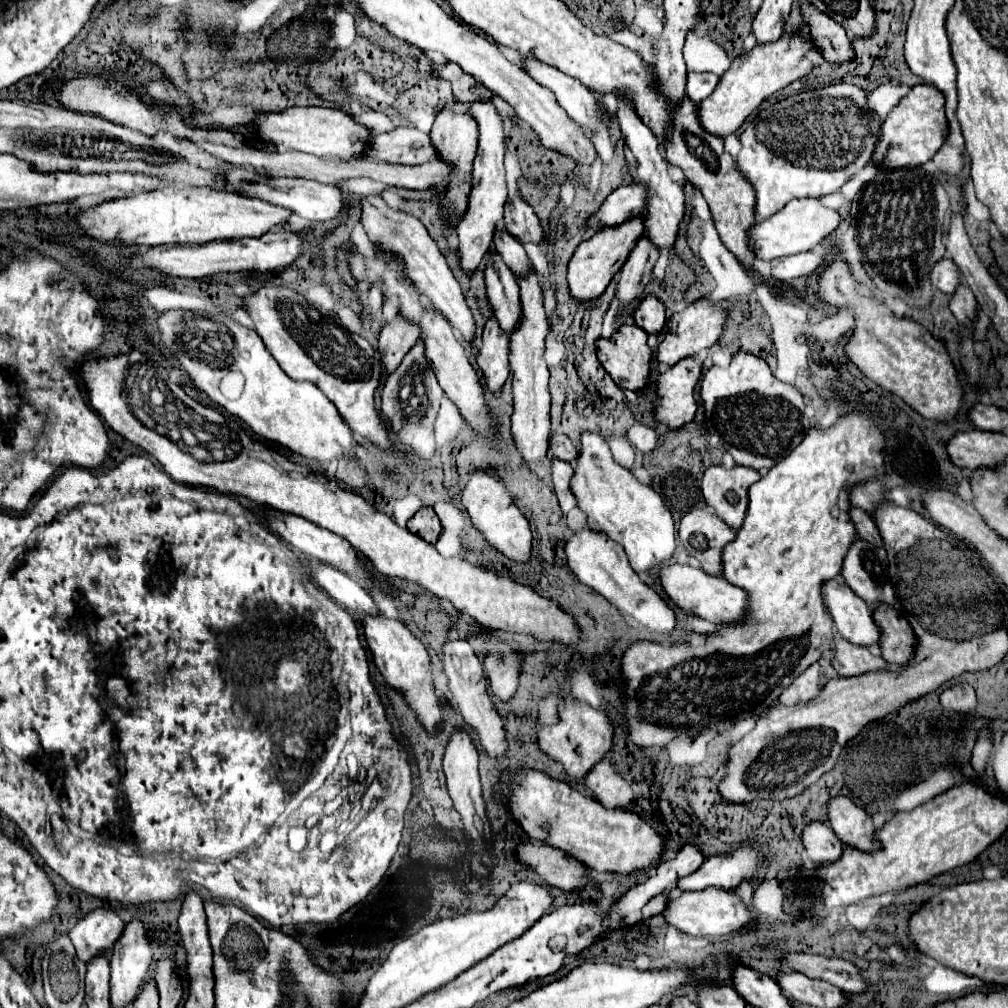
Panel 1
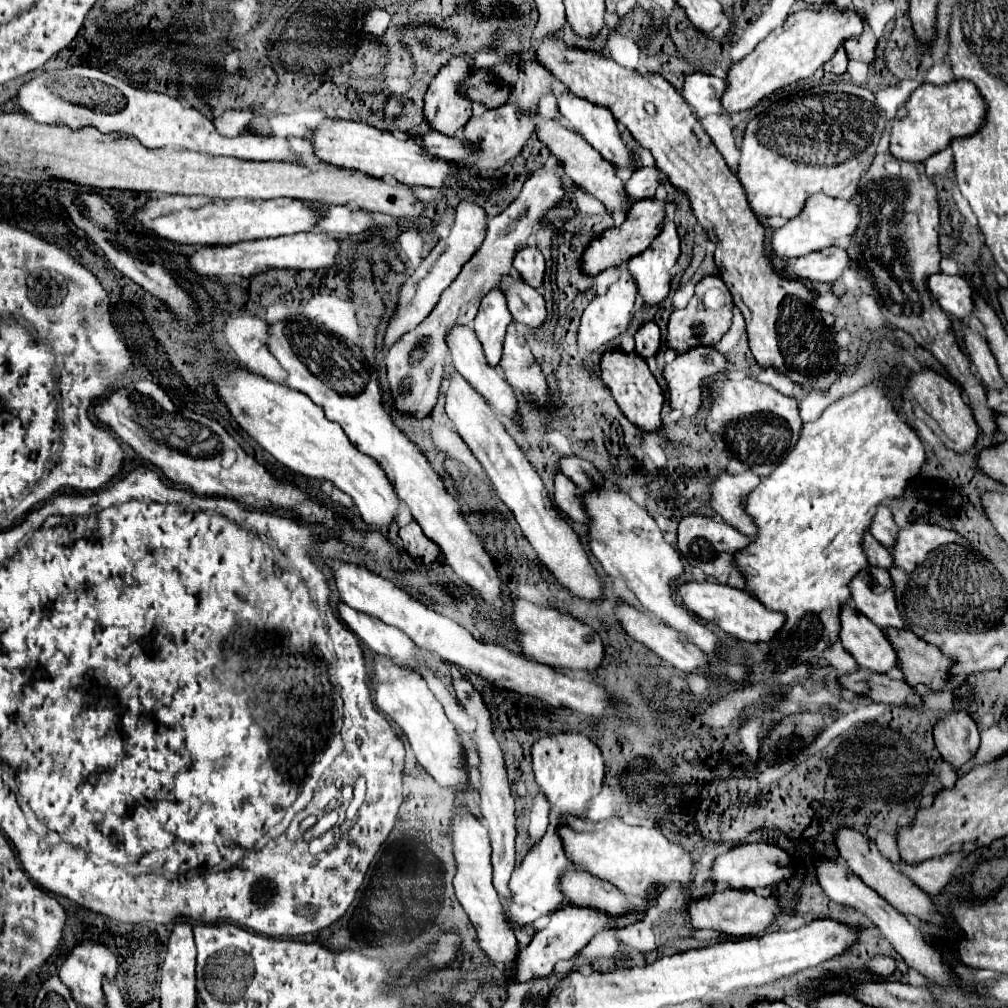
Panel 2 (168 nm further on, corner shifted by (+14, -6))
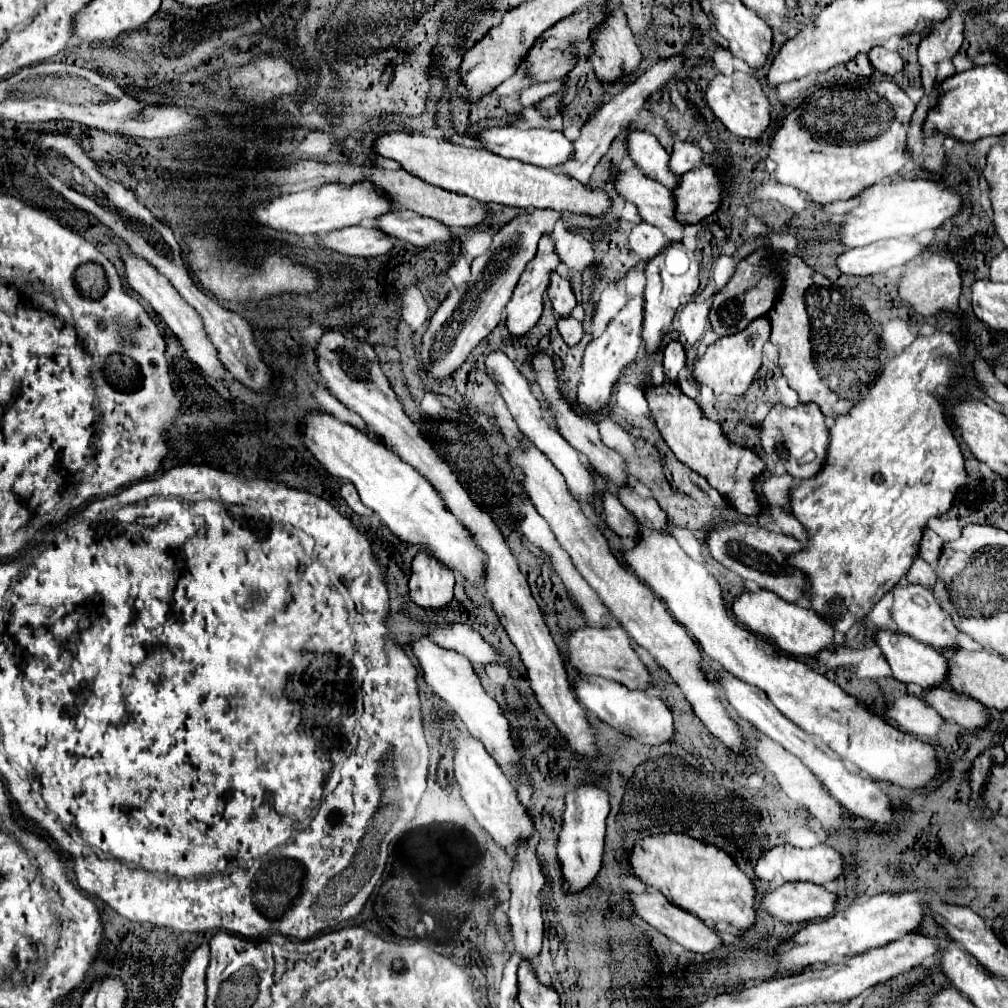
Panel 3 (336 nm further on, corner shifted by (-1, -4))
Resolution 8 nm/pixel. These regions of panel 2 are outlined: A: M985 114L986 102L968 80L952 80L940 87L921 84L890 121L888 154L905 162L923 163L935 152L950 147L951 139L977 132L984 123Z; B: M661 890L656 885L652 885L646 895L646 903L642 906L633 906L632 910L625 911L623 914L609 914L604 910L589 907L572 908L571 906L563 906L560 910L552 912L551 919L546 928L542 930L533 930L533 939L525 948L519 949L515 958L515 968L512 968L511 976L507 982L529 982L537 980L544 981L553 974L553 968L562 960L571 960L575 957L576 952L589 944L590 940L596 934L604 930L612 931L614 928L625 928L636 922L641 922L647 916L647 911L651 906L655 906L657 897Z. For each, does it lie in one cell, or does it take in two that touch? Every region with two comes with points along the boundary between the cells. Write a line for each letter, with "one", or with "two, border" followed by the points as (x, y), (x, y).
A: one
B: one

